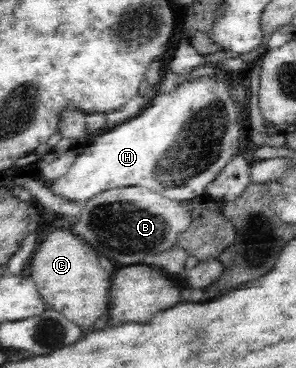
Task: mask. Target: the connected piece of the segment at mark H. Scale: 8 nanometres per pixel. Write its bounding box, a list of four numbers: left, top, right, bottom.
[50,66,245,202]

